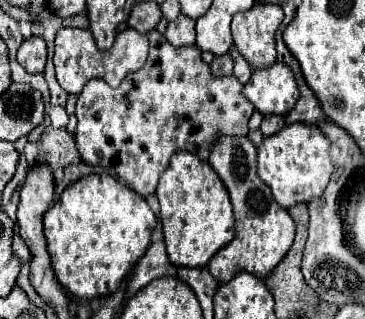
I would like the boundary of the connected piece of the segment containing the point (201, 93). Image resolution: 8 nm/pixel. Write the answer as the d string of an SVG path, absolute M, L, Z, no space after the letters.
M151 30L151 32L147 34L147 38L149 38L149 56L147 56L145 66L143 66L141 70L135 70L135 72L127 74L127 78L123 78L123 82L121 82L117 88L111 88L111 86L109 86L107 82L103 82L103 80L91 80L91 82L87 82L87 86L83 88L83 92L81 92L79 98L77 98L77 112L75 112L75 116L77 116L75 142L77 142L77 150L79 150L79 154L81 154L81 160L83 160L85 164L91 164L91 166L113 168L113 170L117 172L119 180L125 182L127 186L131 186L131 188L133 188L137 194L141 194L141 196L155 194L155 188L157 188L157 184L159 184L159 176L161 176L163 170L169 166L169 160L171 160L171 156L173 156L175 152L189 150L189 152L195 154L197 158L207 160L209 148L211 148L213 140L217 140L219 136L247 136L247 122L249 122L249 118L251 118L251 114L253 114L253 110L255 110L255 108L251 106L251 102L243 96L243 84L241 84L235 76L219 76L219 78L215 78L215 76L211 74L209 64L205 64L205 62L201 60L201 50L199 50L197 46L173 48L173 46L165 40L165 36L159 34L157 30Z

